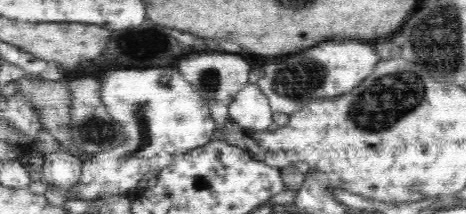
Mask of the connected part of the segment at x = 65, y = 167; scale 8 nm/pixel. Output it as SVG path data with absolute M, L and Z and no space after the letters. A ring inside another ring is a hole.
M66 151L47 153L43 157L42 181L53 188L71 188L80 183L83 161Z

